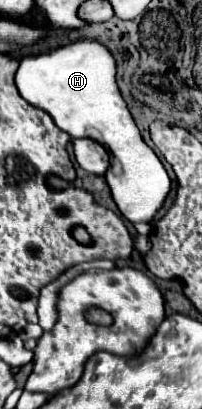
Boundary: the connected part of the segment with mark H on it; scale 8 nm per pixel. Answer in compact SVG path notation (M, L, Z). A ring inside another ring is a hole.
M80 40L46 54L28 56L18 66L16 86L20 96L32 106L46 110L60 130L68 132L72 138L92 138L112 152L122 172L114 174L108 170L106 182L124 218L136 224L150 222L156 216L172 188L172 182L160 158L142 140L140 130L116 86L116 62L102 44L96 40Z

